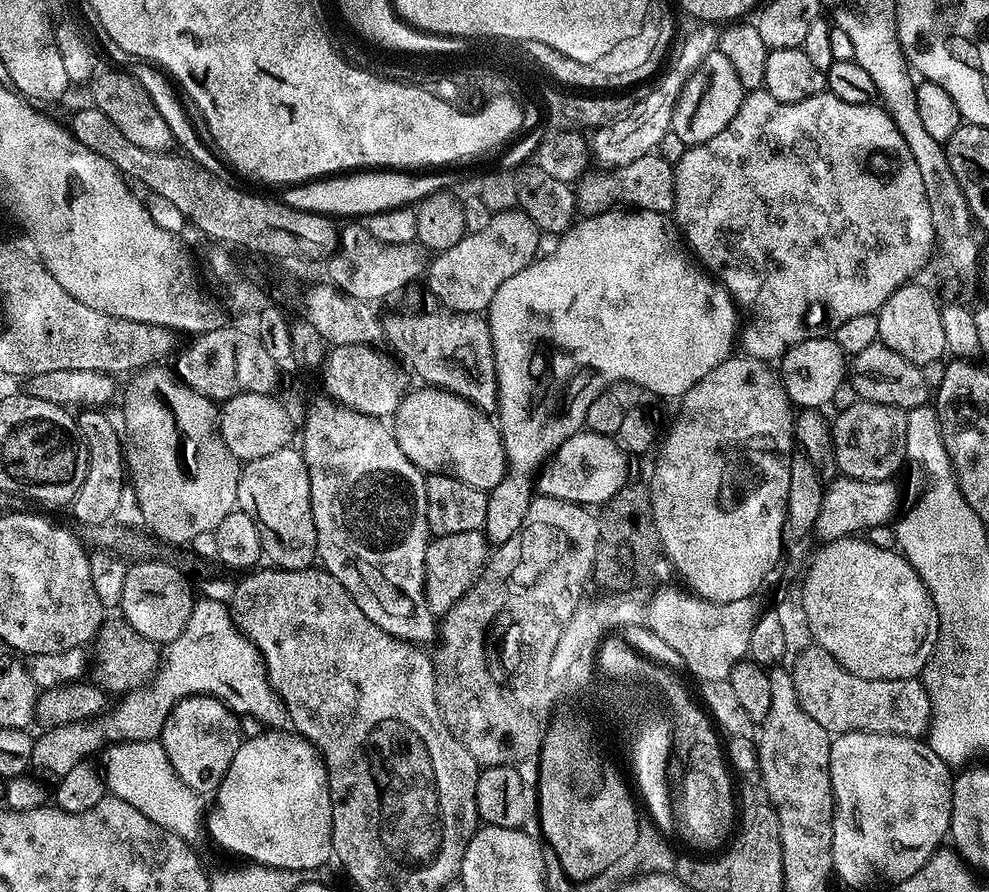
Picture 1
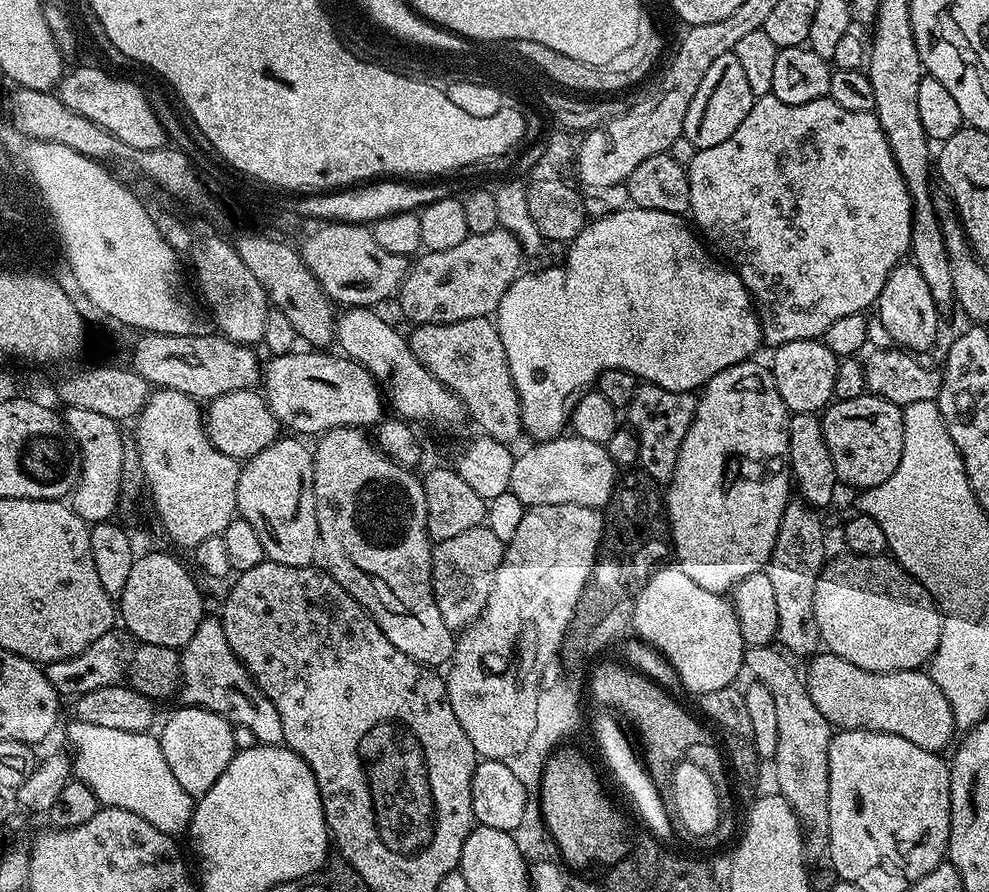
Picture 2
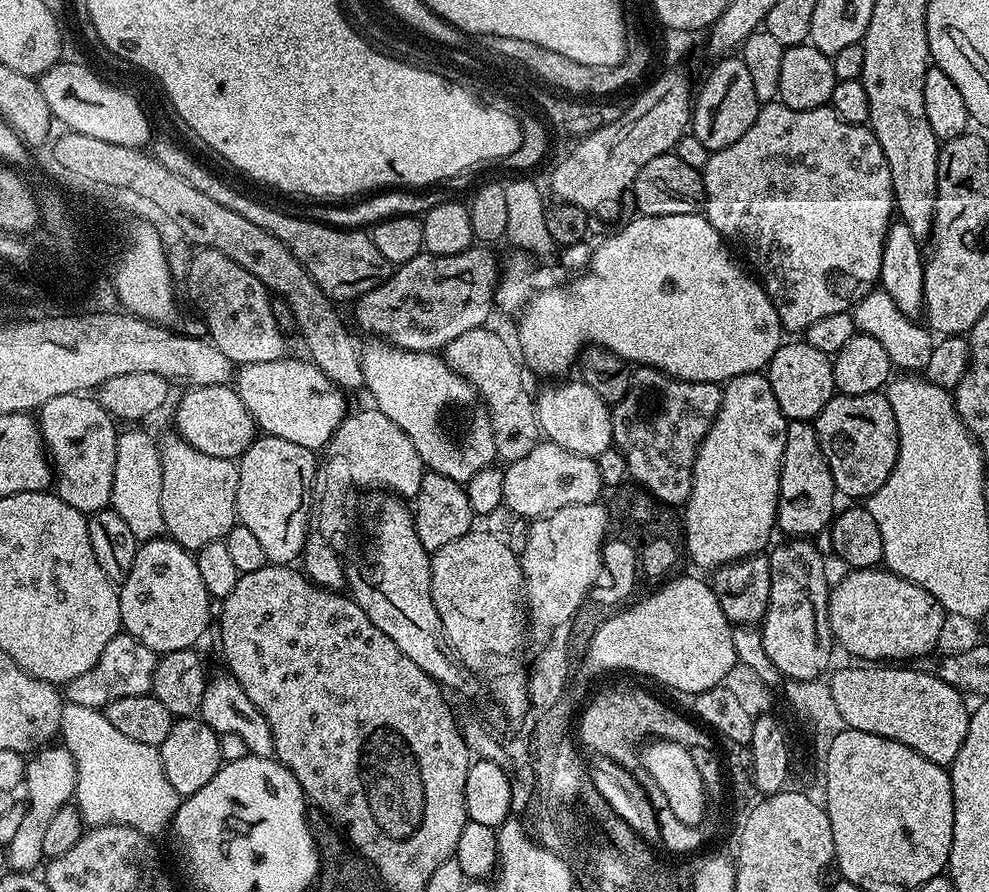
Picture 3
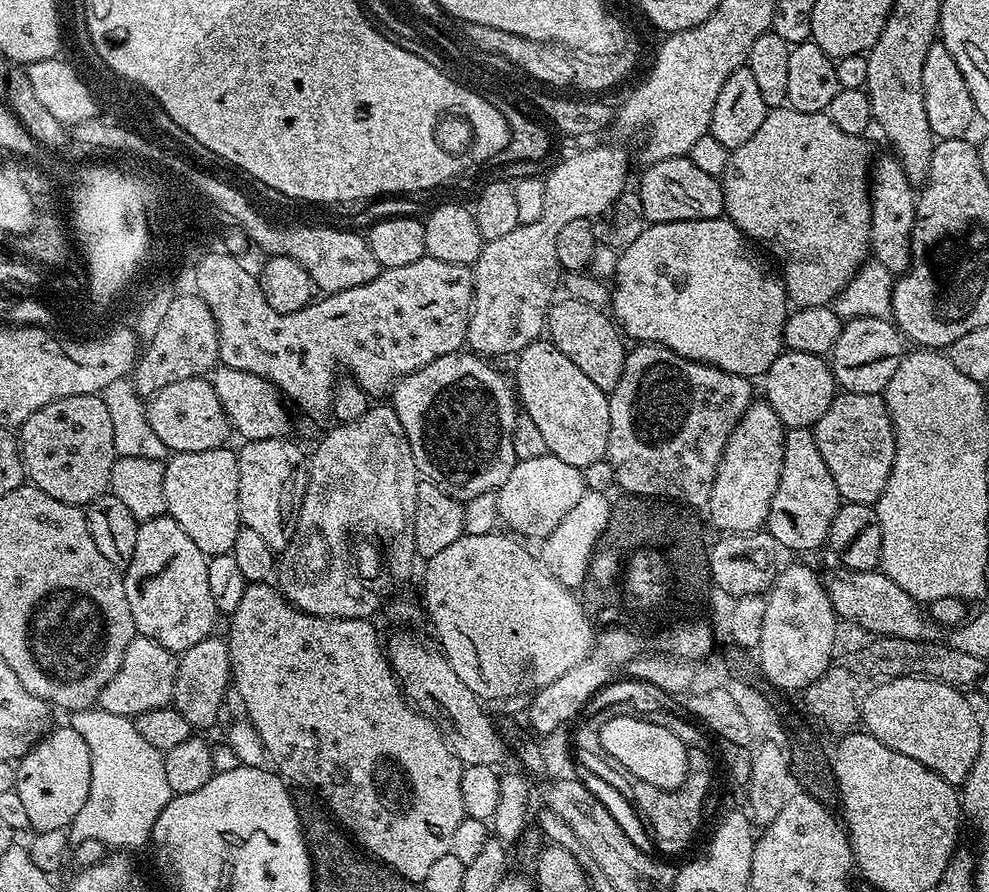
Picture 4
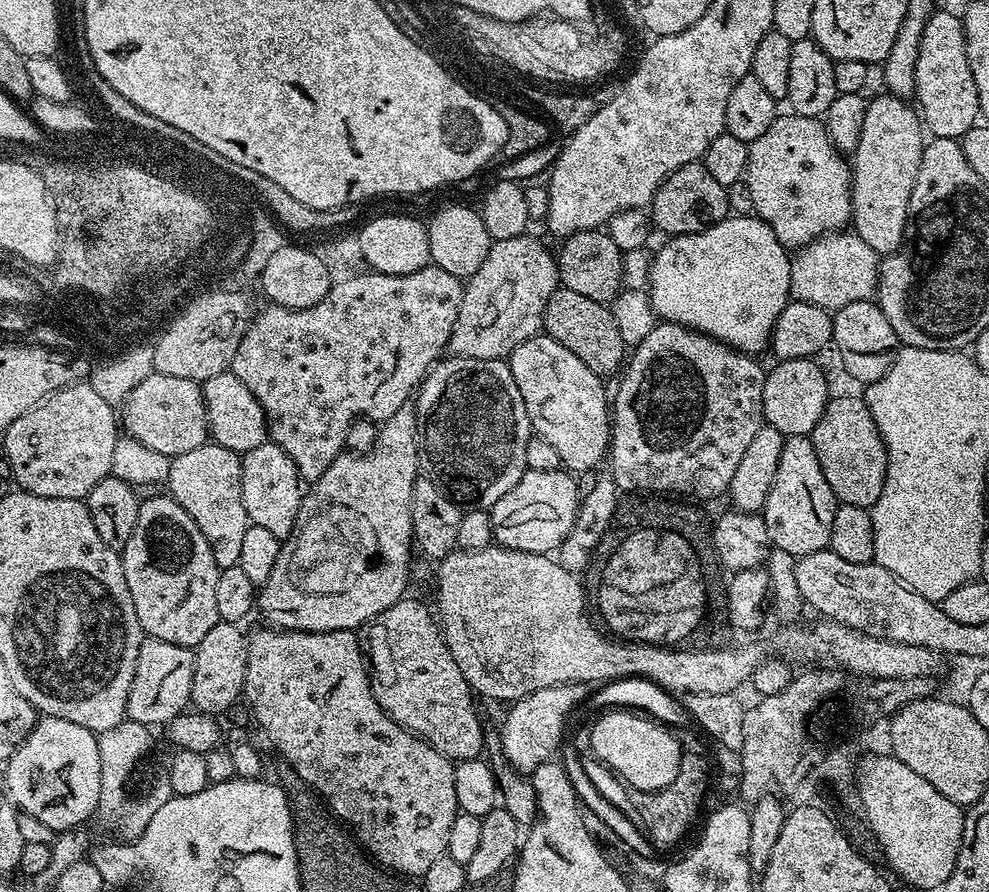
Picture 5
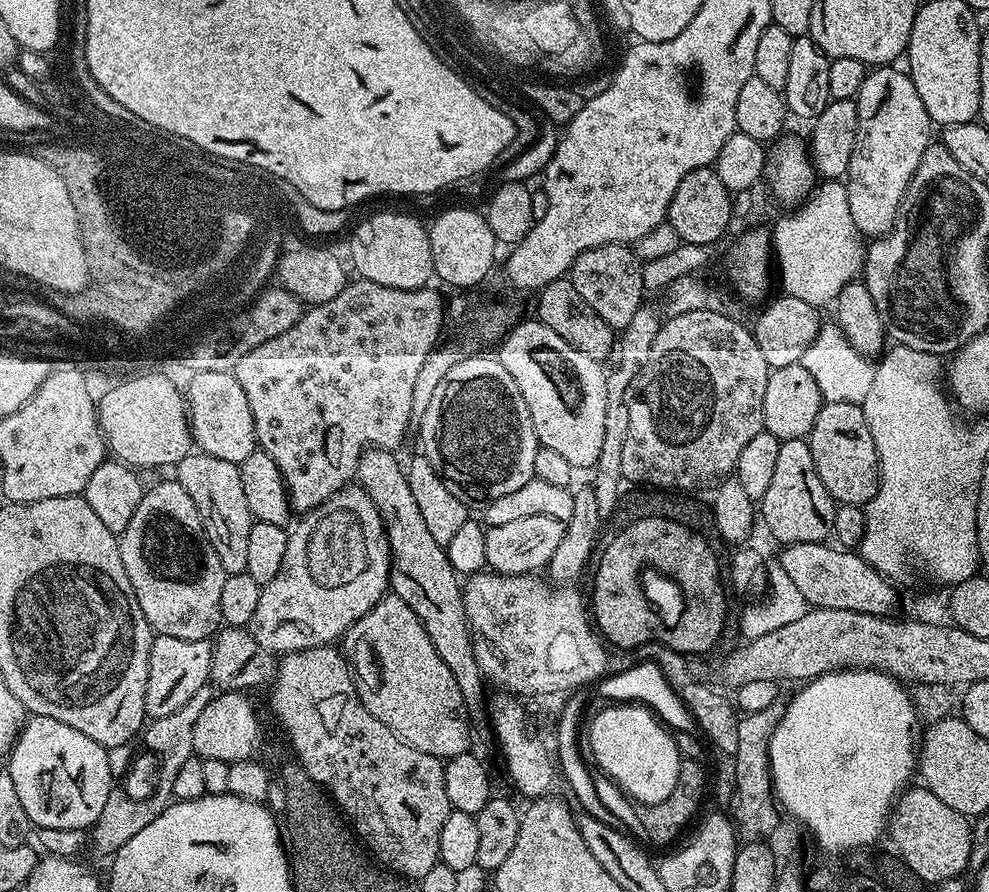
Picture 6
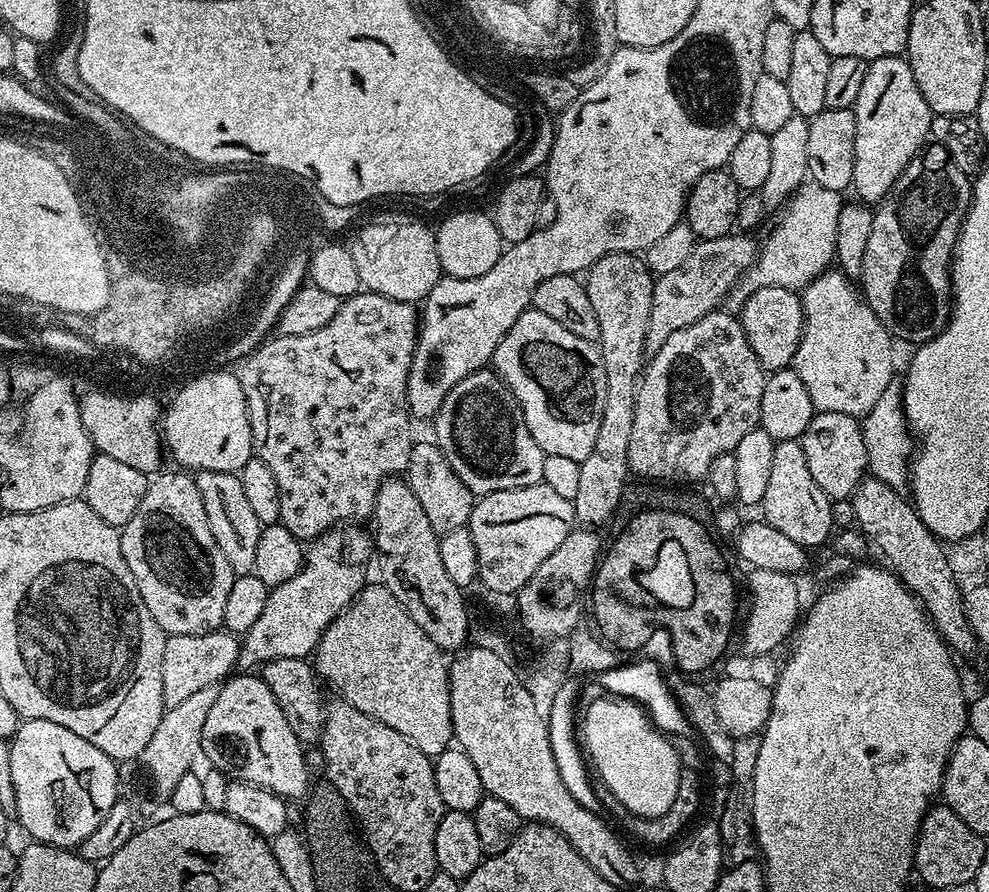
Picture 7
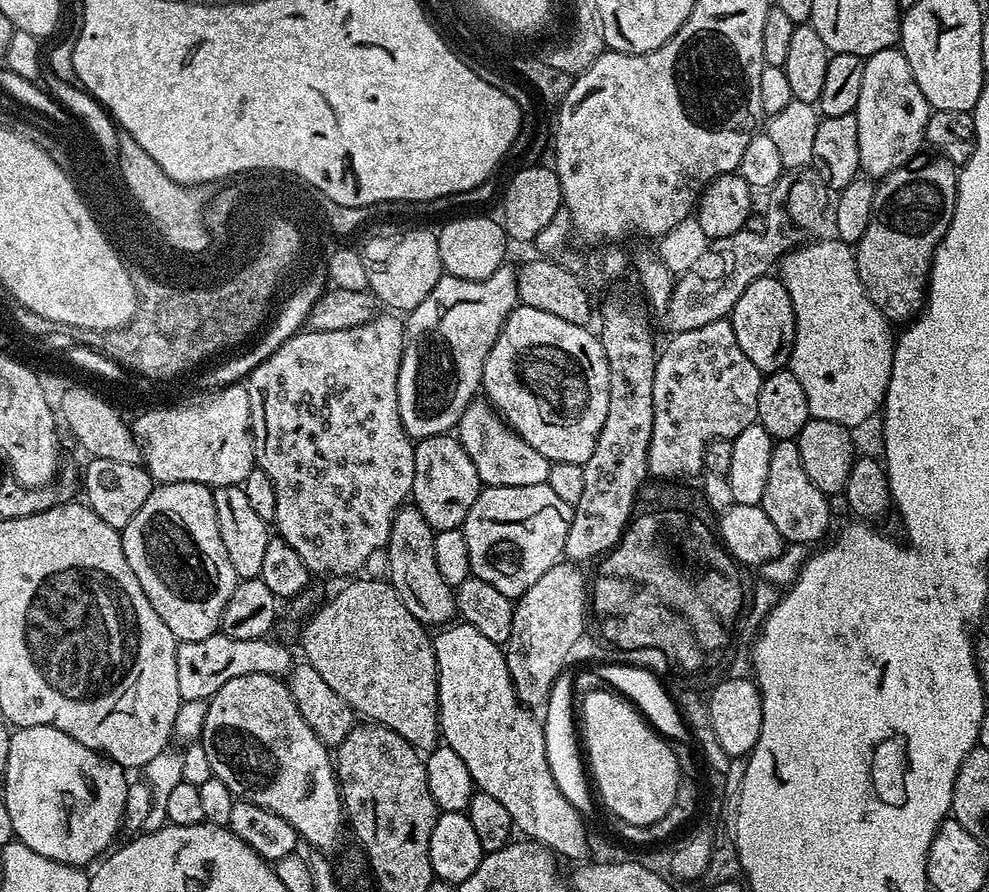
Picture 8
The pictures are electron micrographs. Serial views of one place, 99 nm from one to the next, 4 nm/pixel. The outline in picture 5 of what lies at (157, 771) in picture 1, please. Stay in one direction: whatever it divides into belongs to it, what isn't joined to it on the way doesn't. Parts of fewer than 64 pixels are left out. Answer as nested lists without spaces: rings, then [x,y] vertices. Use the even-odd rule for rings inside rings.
[[[125,718],[121,724],[99,733],[98,736],[100,741],[98,762],[102,766],[102,790],[98,794],[94,820],[104,828],[111,825],[112,832],[116,835],[113,837],[124,842],[137,840],[142,830],[150,826],[150,818],[154,818],[154,814],[158,814],[160,807],[166,806],[168,799],[173,796],[168,777],[164,774],[160,774],[160,777],[141,796],[135,796],[131,786],[128,785],[136,772],[136,767],[140,764],[140,759],[147,754],[148,747],[152,744],[151,734],[148,726]]]

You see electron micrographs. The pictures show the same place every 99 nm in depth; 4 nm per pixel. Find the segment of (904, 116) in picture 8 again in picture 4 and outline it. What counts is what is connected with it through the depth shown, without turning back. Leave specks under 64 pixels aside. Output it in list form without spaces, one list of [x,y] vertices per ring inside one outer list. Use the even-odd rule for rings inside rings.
[[[887,154],[875,161],[870,169],[870,195],[872,213],[870,214],[870,245],[871,255],[886,266],[893,274],[902,274],[912,264],[912,231],[916,221],[917,193],[909,183],[902,166],[896,161],[895,155]]]

